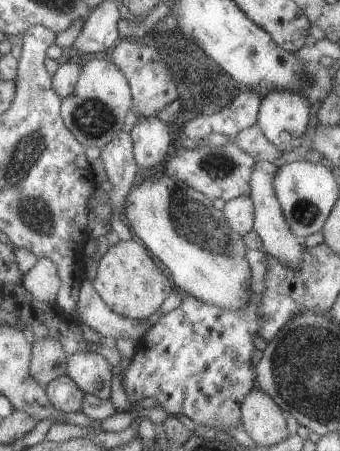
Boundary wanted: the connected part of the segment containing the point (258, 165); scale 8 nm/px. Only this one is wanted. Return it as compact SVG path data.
M256 161L252 167L249 180L249 197L253 202L253 229L260 237L262 242L261 248L268 257L275 258L284 266L291 267L292 270L296 271L301 266L302 253L305 246L301 239L292 234L278 200L276 200L276 195L273 191L273 176L276 169L272 163L264 161Z

